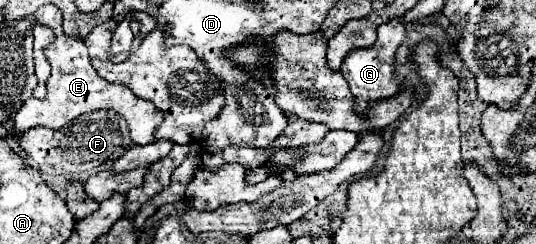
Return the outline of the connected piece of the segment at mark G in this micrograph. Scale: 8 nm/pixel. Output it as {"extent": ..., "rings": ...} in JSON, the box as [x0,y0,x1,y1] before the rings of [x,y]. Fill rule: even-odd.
{"extent":[342,19,400,113],"rings":[[[390,19],[388,23],[378,27],[378,39],[372,47],[366,49],[354,49],[350,51],[342,61],[342,75],[350,85],[352,95],[356,97],[356,111],[362,113],[370,101],[392,97],[400,91],[400,83],[396,77],[396,19]]]}

